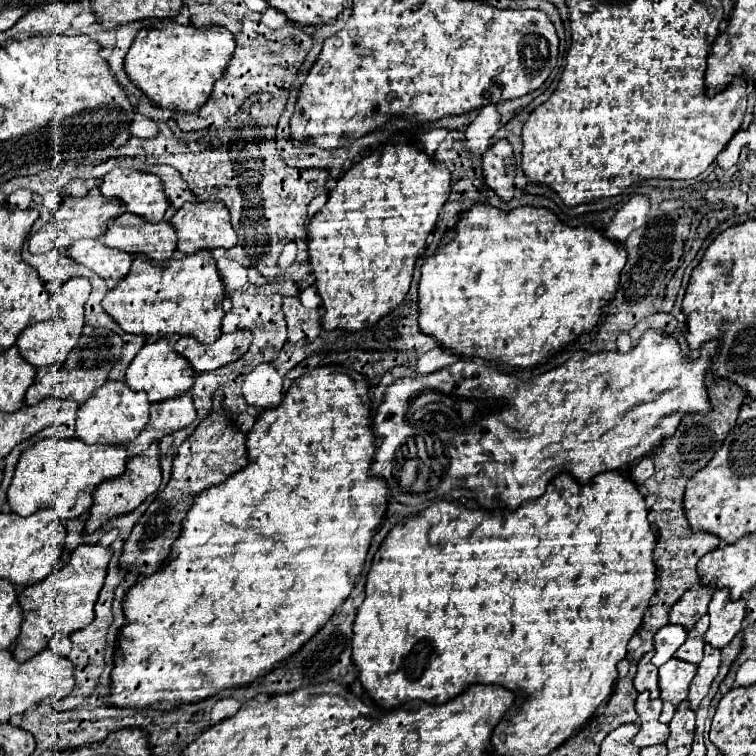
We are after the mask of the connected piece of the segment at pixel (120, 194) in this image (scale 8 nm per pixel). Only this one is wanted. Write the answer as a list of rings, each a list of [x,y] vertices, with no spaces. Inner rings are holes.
[[[116,166],[102,178],[100,192],[124,202],[128,212],[142,216],[146,222],[160,222],[170,208],[160,178],[148,172]]]

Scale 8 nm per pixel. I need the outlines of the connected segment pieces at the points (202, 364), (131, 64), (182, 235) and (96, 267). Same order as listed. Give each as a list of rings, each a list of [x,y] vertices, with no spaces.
[[[248,330],[222,334],[214,344],[198,344],[198,340],[182,336],[174,344],[174,352],[184,356],[192,364],[194,372],[202,374],[238,360],[248,350],[250,342],[252,334]]]
[[[162,20],[158,26],[138,32],[126,54],[124,70],[132,84],[138,86],[154,106],[196,112],[208,102],[212,86],[224,74],[232,52],[234,36],[222,26],[194,28]]]
[[[202,202],[202,204],[184,204],[170,220],[172,228],[178,236],[178,250],[182,254],[196,254],[200,250],[214,250],[214,248],[232,248],[236,246],[236,232],[230,224],[228,208],[220,202]]]
[[[76,240],[76,244],[72,244],[66,250],[66,256],[90,268],[100,278],[116,280],[116,282],[130,272],[130,264],[132,264],[132,256],[128,256],[126,252],[104,248],[100,240]]]

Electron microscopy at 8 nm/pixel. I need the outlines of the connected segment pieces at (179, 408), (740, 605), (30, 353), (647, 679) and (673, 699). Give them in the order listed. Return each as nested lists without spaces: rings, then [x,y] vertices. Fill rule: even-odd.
[[[190,392],[184,396],[156,402],[150,406],[150,422],[144,426],[144,430],[138,434],[136,440],[128,442],[124,448],[128,452],[128,458],[142,454],[148,450],[148,446],[166,434],[172,434],[180,428],[186,428],[196,420],[196,410],[192,404]]]
[[[724,588],[716,590],[708,606],[710,628],[704,634],[704,640],[714,648],[724,648],[740,632],[744,614],[746,614],[744,600],[730,600],[728,590]]]
[[[76,278],[76,280],[68,280],[68,284],[64,284],[60,288],[60,292],[56,296],[52,296],[52,304],[56,304],[56,316],[46,320],[46,322],[40,322],[40,324],[34,324],[34,326],[28,326],[18,342],[16,342],[16,348],[20,350],[20,356],[32,364],[32,366],[58,366],[66,360],[68,352],[76,346],[80,334],[82,334],[82,328],[84,328],[84,304],[88,300],[88,294],[90,294],[92,286],[86,278]]]
[[[652,652],[644,654],[638,662],[638,672],[634,676],[634,688],[638,692],[648,690],[652,694],[652,698],[658,698],[658,668],[650,662]]]
[[[670,658],[660,666],[660,698],[664,702],[660,722],[668,724],[674,716],[674,710],[688,696],[688,686],[696,674],[698,666],[690,662],[682,662],[678,658]]]

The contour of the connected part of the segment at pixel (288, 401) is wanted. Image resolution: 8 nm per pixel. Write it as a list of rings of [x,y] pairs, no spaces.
[[[324,366],[298,378],[276,410],[264,410],[256,418],[256,424],[248,432],[246,440],[246,450],[250,458],[248,466],[228,476],[222,484],[216,484],[196,496],[194,506],[182,520],[182,534],[176,544],[172,544],[168,562],[164,562],[158,572],[138,580],[126,592],[122,610],[126,618],[130,618],[130,622],[120,628],[118,650],[114,654],[114,670],[110,676],[110,694],[106,700],[108,706],[156,708],[168,712],[176,710],[180,704],[192,704],[212,698],[216,692],[226,688],[250,686],[258,678],[264,678],[280,662],[290,658],[294,652],[298,652],[306,644],[306,640],[312,638],[324,626],[324,622],[330,620],[330,616],[354,590],[358,576],[364,568],[370,540],[376,534],[376,526],[380,526],[388,504],[388,486],[384,484],[384,480],[368,476],[368,468],[374,456],[370,412],[370,388],[368,384],[364,384],[364,376],[356,376],[356,372],[346,372],[340,366]]]

